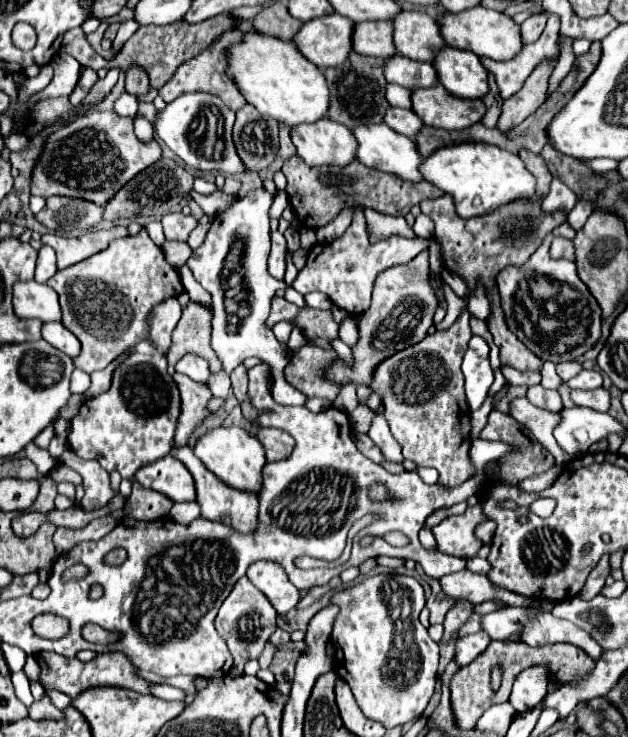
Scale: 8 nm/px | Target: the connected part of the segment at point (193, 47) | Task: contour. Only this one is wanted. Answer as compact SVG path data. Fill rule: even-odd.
M222 13L216 17L210 17L198 25L190 25L188 21L176 21L172 25L146 25L140 27L122 47L122 51L118 53L118 57L114 59L114 63L122 69L128 71L132 65L144 69L150 77L150 87L154 89L162 89L176 73L176 69L190 61L192 57L196 57L198 53L202 53L206 47L210 47L210 43L214 43L214 39L230 29L240 29L242 33L256 33L252 21L244 21L244 19L236 19L230 13Z

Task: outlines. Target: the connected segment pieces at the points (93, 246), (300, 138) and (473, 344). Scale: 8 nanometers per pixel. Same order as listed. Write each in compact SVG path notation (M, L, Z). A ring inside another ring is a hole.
M112 227L112 229L102 229L102 231L92 231L80 237L60 237L54 233L44 233L42 243L50 245L56 251L58 257L58 269L66 269L94 253L98 253L106 243L128 235L126 227Z
M320 119L312 125L302 125L292 129L292 141L298 155L308 165L336 165L346 167L356 159L358 141L342 123L332 119Z
M472 335L468 351L464 355L462 373L466 377L466 399L472 411L480 409L488 397L490 385L494 383L494 371L488 361L490 347L480 335Z

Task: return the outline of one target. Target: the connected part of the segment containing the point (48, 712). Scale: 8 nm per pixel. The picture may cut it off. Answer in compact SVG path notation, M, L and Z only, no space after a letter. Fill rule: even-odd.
M42 697L42 701L38 701L38 703L34 703L30 707L30 717L32 719L54 719L54 721L60 721L64 715L62 715L62 711L52 707L48 697Z

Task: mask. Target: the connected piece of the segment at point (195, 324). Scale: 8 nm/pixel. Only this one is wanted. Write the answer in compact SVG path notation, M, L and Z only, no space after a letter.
M190 303L174 329L172 345L168 351L168 363L176 365L184 353L196 353L200 357L206 357L210 363L210 371L216 373L214 353L210 347L210 329L212 329L210 311L204 309L202 305Z

